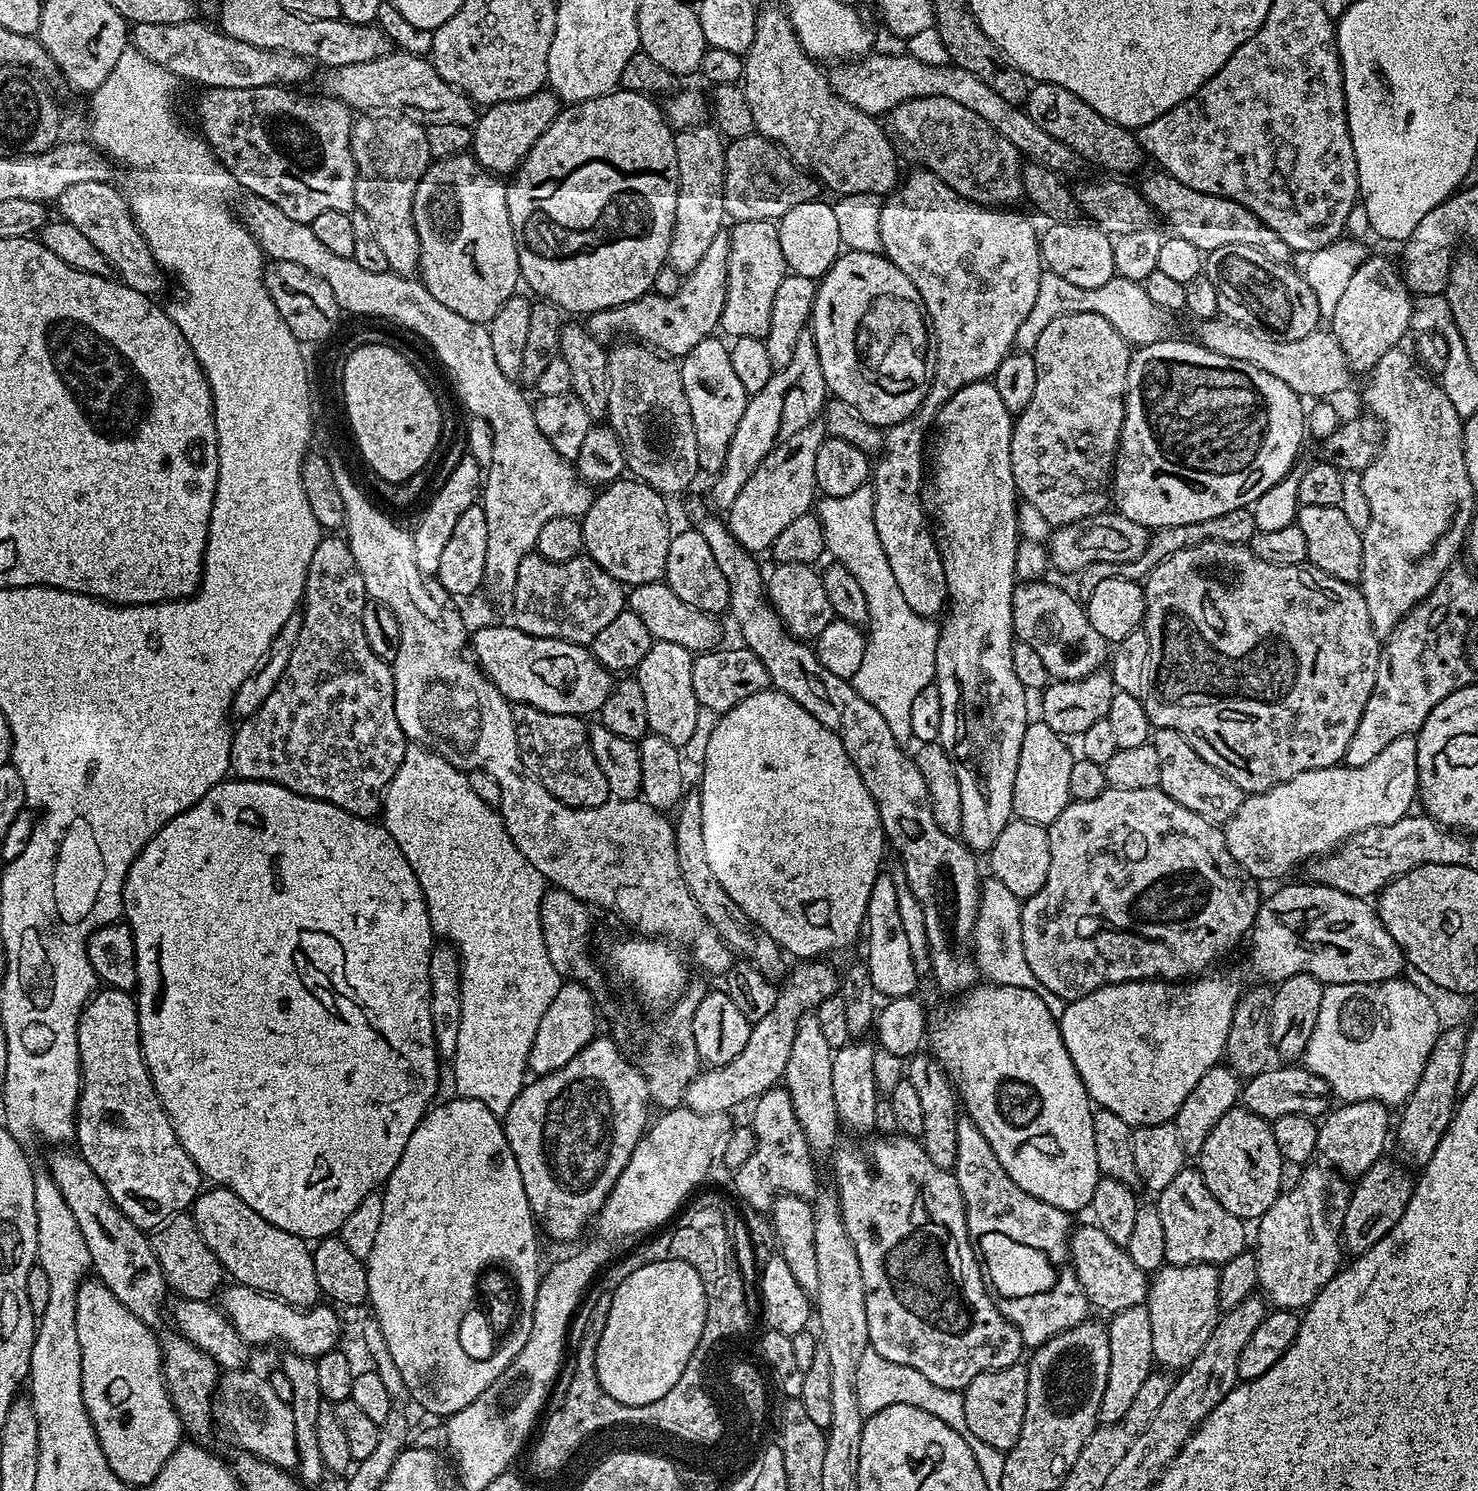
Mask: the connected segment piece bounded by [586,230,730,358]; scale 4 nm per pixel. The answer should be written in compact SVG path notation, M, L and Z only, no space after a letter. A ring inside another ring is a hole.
M722 230L714 234L714 242L710 242L706 255L692 272L681 279L680 288L674 295L649 294L621 308L591 313L587 317L586 327L597 338L605 338L611 332L629 332L633 341L646 344L669 358L683 358L690 350L694 350L694 346L698 346L698 342L709 339L715 333L712 331L720 328L722 306L726 306L729 266L728 232Z

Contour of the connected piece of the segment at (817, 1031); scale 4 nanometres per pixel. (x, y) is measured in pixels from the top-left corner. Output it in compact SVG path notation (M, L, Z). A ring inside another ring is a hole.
M816 1015L803 1016L794 1034L794 1046L790 1046L790 1059L786 1061L782 1084L790 1094L794 1114L814 1154L828 1151L831 1153L837 1147L836 1135L842 1132L842 1125L834 1106L834 1086L830 1079L833 1051L834 1049L826 1043L826 1037L822 1035L821 1028L818 1027Z

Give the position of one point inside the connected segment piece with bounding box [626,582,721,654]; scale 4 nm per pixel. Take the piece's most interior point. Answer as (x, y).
(669, 619)

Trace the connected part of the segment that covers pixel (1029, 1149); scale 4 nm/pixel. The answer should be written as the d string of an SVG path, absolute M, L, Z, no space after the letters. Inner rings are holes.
M980 982L975 988L969 988L957 1000L960 1001L937 1024L935 1021L930 1032L930 1052L947 1072L948 1079L952 1081L962 1101L963 1111L964 1108L968 1111L965 1112L967 1119L973 1120L978 1130L982 1130L986 1142L990 1142L990 1150L998 1154L998 1162L1002 1162L1002 1170L1006 1170L1006 1174L1010 1174L1010 1178L1014 1178L1014 1182L1018 1182L1018 1186L1022 1186L1026 1194L1042 1202L1050 1202L1050 1206L1058 1206L1058 1210L1069 1214L1077 1214L1076 1212L1082 1211L1083 1208L1085 1211L1094 1198L1094 1186L1098 1186L1102 1178L1098 1166L1098 1154L1094 1154L1094 1122L1092 1121L1094 1105L1088 1099L1086 1086L1062 1042L1057 1017L1052 1016L1050 1010L1046 1010L1042 998L1038 998L1034 990L1022 990L1022 986L1002 986L991 982Z

